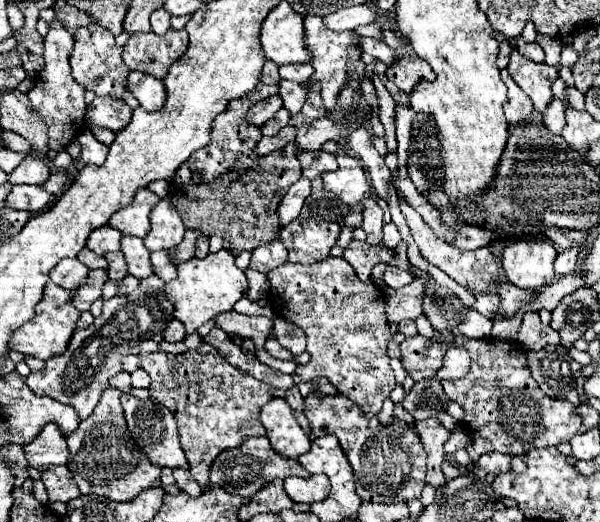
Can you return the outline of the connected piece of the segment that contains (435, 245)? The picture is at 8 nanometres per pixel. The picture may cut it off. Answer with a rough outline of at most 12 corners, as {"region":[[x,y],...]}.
{"region":[[405,199],[399,209],[427,261],[465,289],[495,291],[487,247],[461,251],[435,237]]}

